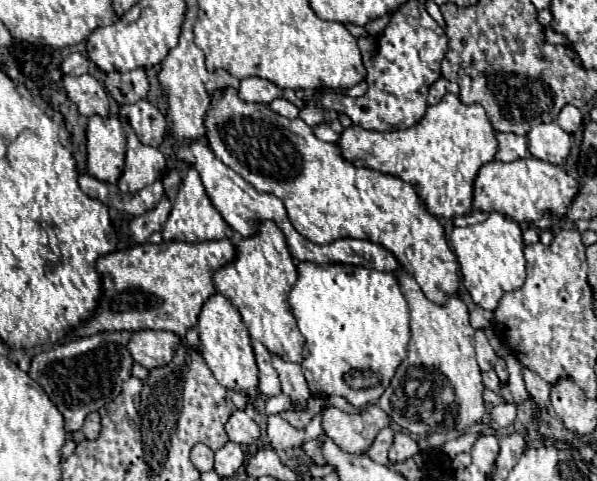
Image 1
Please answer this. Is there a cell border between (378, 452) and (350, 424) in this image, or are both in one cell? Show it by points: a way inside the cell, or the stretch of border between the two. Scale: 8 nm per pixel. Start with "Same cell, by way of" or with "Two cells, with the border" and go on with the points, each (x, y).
Two cells, with the border (366, 454), (366, 451), (372, 446), (376, 435), (384, 427), (392, 425)

